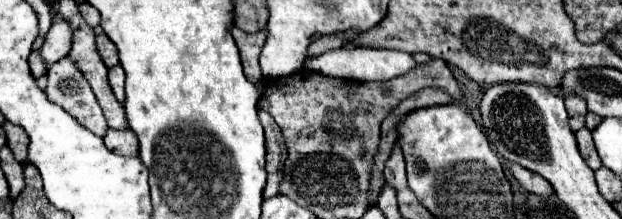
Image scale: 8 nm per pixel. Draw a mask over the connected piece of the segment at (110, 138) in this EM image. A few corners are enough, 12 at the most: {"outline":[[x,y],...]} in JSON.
{"outline":[[108,130],[104,144],[120,156],[138,156],[132,130]]}

